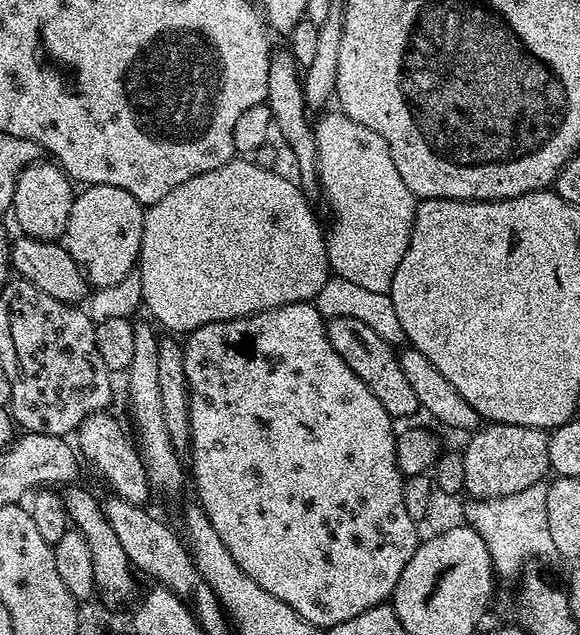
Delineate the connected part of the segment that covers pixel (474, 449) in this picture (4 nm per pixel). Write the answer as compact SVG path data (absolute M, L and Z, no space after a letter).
M485 423L467 437L468 445L462 448L465 460L463 491L478 500L493 500L506 494L518 494L518 490L541 483L544 475L550 472L548 437L549 433L543 428Z

